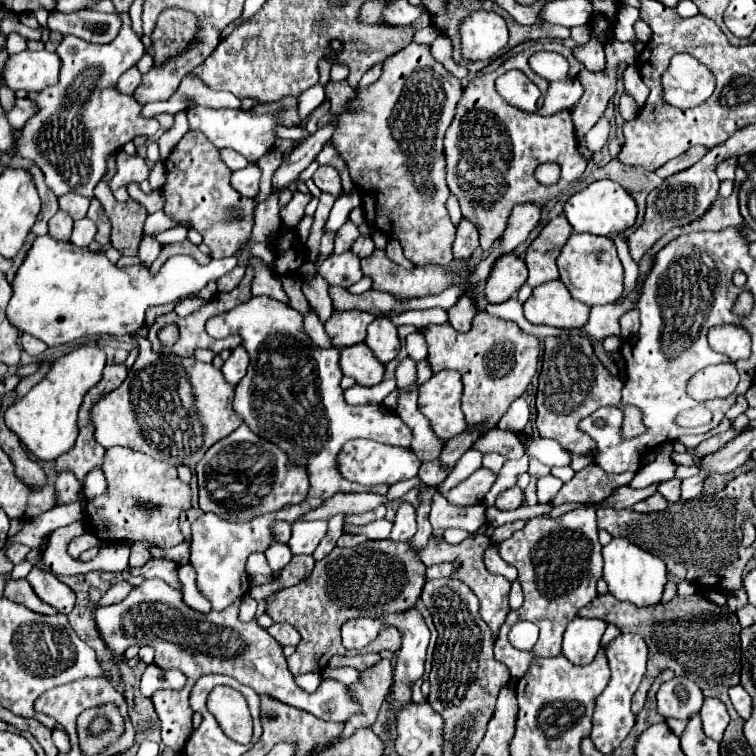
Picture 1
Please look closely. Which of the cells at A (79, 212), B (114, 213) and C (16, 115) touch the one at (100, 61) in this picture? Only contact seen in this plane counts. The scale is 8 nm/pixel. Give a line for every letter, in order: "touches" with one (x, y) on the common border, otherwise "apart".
A: touches (78, 194)
B: touches (104, 173)
C: touches (32, 113)

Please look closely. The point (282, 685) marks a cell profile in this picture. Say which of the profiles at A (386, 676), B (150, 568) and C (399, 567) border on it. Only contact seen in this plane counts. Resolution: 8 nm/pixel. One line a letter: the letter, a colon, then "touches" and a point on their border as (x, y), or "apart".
A: touches (358, 702)
B: touches (164, 582)
C: touches (288, 667)

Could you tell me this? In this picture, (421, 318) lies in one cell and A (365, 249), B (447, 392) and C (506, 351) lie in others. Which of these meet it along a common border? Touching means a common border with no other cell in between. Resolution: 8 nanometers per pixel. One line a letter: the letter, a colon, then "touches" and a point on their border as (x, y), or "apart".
A: apart
B: apart
C: touches (434, 323)

